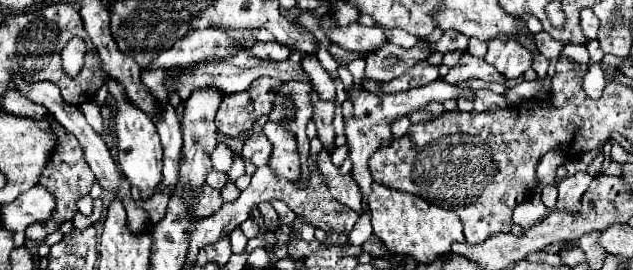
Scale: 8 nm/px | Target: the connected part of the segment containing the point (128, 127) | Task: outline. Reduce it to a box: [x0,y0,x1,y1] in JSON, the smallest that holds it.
[104,75,162,199]

